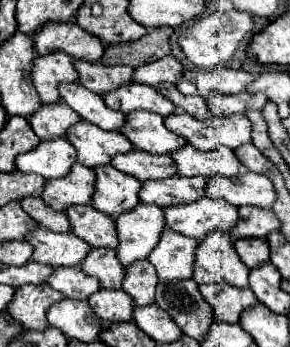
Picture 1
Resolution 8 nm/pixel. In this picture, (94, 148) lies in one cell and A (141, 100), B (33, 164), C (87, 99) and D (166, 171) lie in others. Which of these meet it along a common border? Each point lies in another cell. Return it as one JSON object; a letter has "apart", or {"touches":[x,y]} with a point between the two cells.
{"A":"apart","B":{"touches":[74,148]},"C":{"touches":[99,126]},"D":{"touches":[121,153]}}

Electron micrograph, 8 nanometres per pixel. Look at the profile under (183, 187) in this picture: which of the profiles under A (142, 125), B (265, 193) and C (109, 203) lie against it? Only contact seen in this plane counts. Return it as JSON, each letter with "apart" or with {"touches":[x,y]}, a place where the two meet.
{"A":"apart","B":{"touches":[206,186]},"C":{"touches":[139,192]}}

